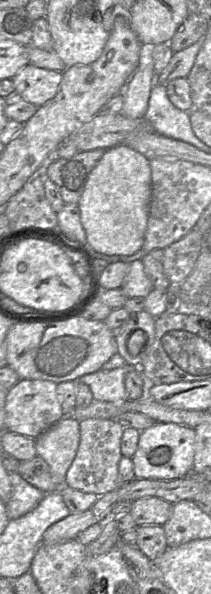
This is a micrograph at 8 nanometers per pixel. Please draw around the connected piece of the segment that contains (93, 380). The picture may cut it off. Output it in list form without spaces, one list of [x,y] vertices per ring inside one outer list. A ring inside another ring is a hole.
[[[128,364],[112,370],[101,368],[74,381],[88,385],[95,400],[112,403],[123,402],[129,399],[125,388],[125,376],[130,370],[136,368],[139,367]]]

